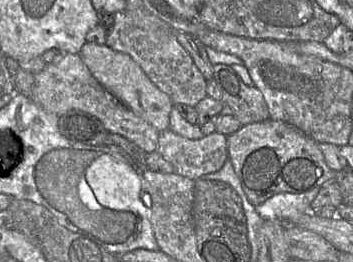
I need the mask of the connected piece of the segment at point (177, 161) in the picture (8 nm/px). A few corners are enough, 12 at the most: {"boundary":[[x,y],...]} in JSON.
{"boundary":[[167,129],[157,152],[196,181],[223,167],[228,136],[191,140]]}

